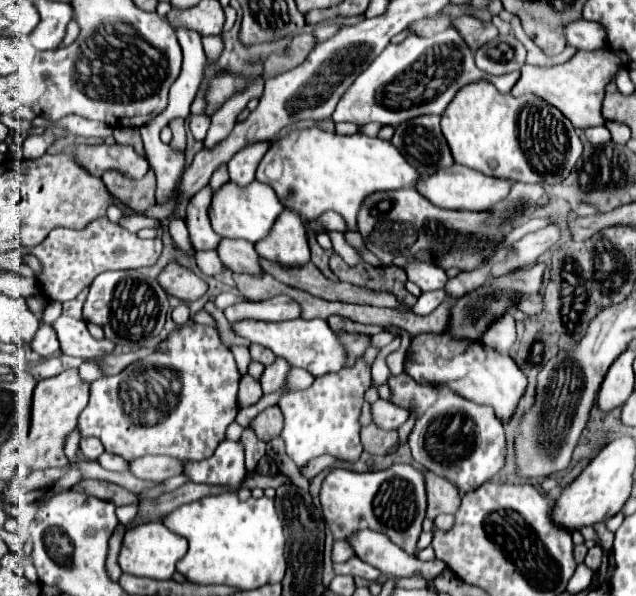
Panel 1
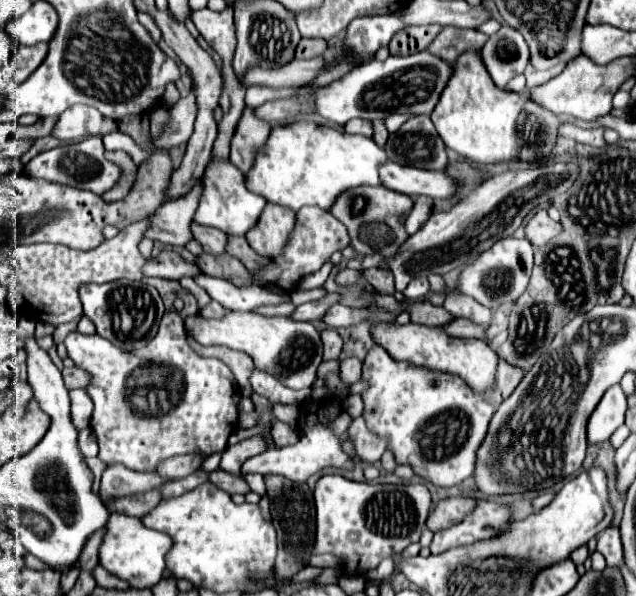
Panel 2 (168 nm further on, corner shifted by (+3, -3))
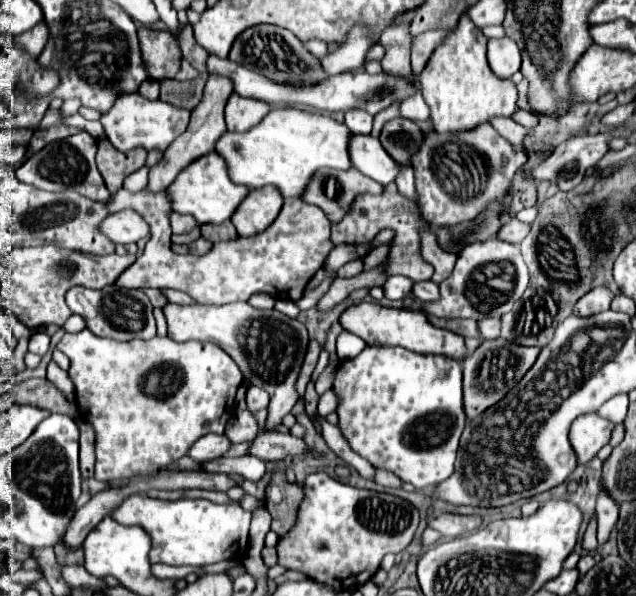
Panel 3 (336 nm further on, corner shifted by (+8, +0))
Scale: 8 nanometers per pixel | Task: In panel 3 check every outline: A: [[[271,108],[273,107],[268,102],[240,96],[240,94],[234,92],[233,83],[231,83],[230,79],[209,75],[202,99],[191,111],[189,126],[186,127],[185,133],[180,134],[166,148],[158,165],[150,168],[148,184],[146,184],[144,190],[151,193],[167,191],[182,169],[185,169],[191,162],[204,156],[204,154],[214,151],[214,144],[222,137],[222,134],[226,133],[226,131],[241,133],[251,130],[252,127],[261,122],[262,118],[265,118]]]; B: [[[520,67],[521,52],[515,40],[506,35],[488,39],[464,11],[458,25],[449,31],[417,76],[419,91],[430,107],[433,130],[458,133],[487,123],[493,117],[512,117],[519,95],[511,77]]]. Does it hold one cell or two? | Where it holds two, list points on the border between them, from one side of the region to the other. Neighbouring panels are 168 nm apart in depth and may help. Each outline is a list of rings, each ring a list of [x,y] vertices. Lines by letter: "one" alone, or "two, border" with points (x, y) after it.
A: two, border (233, 91), (227, 97), (224, 107), (224, 123), (227, 130)
B: two, border (489, 39), (486, 43), (486, 58), (489, 67), (498, 76), (510, 79)

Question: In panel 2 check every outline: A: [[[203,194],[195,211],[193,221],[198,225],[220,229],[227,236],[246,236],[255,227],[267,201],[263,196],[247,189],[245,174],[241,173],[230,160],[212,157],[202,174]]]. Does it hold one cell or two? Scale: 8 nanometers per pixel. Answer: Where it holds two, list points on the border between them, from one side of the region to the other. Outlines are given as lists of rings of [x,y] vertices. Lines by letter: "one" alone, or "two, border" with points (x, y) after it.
A: one

